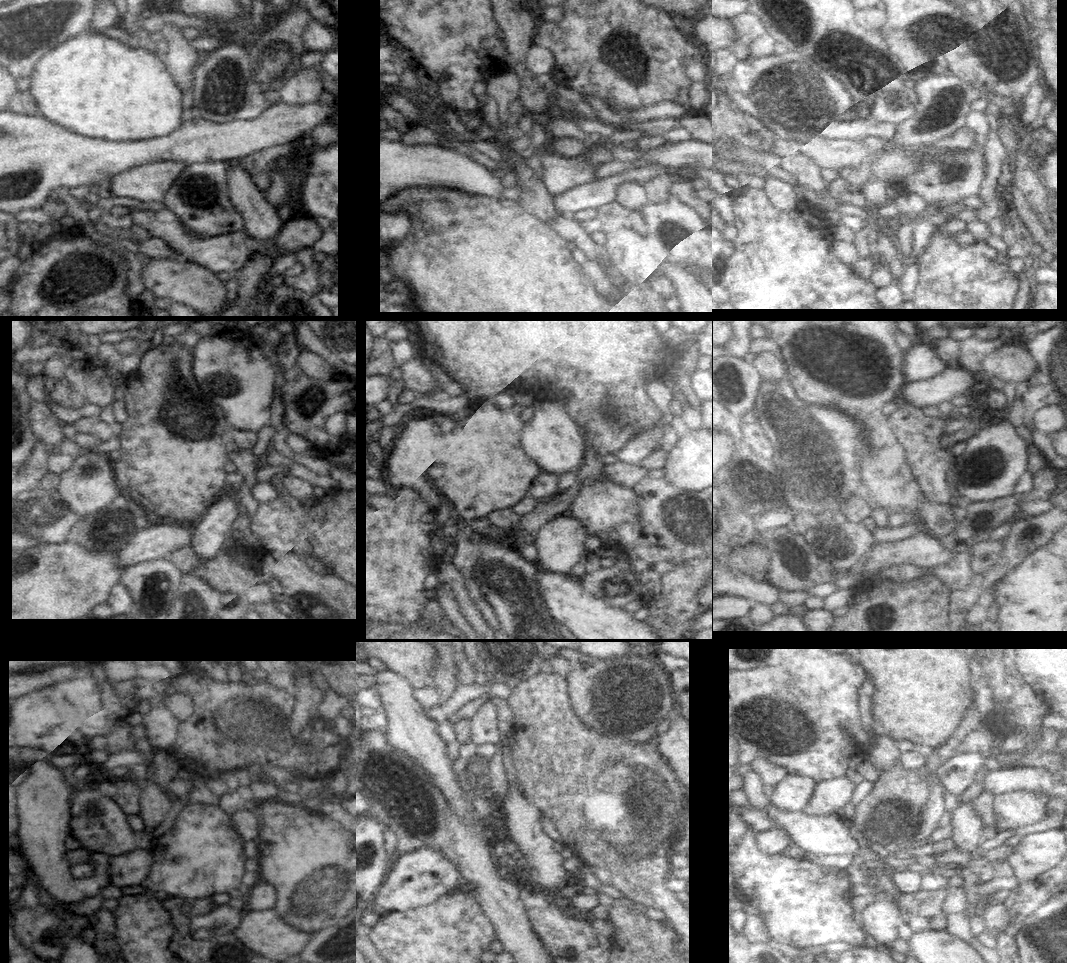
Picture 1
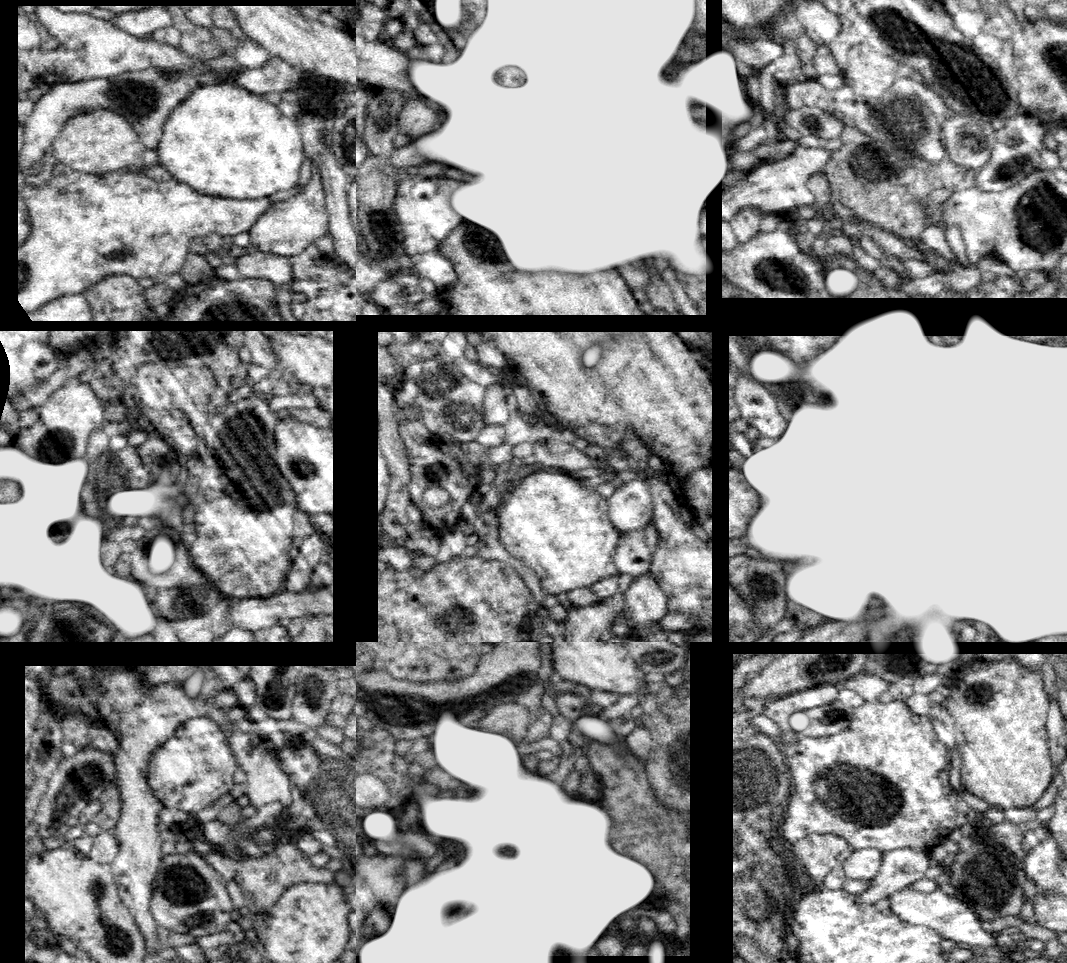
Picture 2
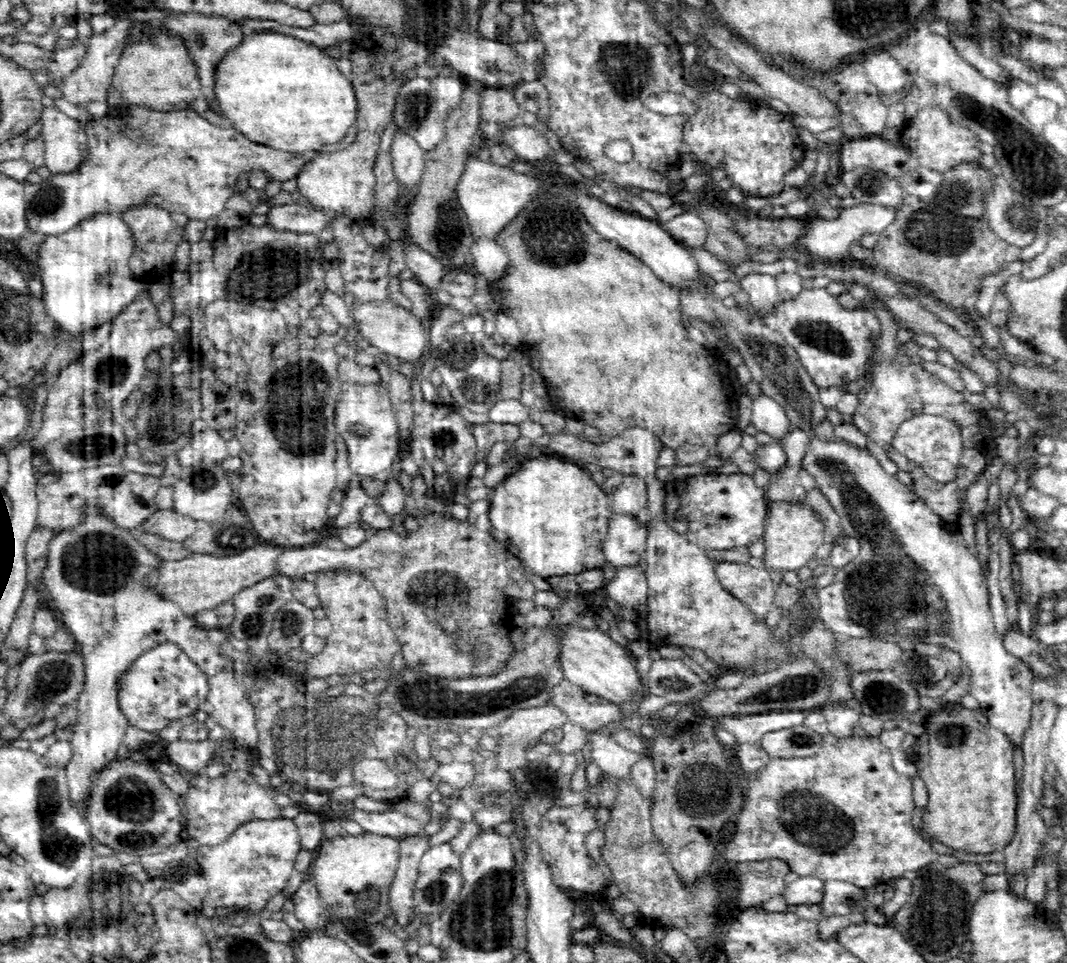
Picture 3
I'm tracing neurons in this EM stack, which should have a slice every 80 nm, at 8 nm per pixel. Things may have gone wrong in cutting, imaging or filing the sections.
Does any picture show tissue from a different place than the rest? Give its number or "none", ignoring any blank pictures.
none

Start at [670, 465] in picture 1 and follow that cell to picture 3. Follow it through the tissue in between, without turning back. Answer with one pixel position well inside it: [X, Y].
[793, 531]

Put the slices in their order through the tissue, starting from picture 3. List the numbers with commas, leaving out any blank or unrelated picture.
3, 2, 1

